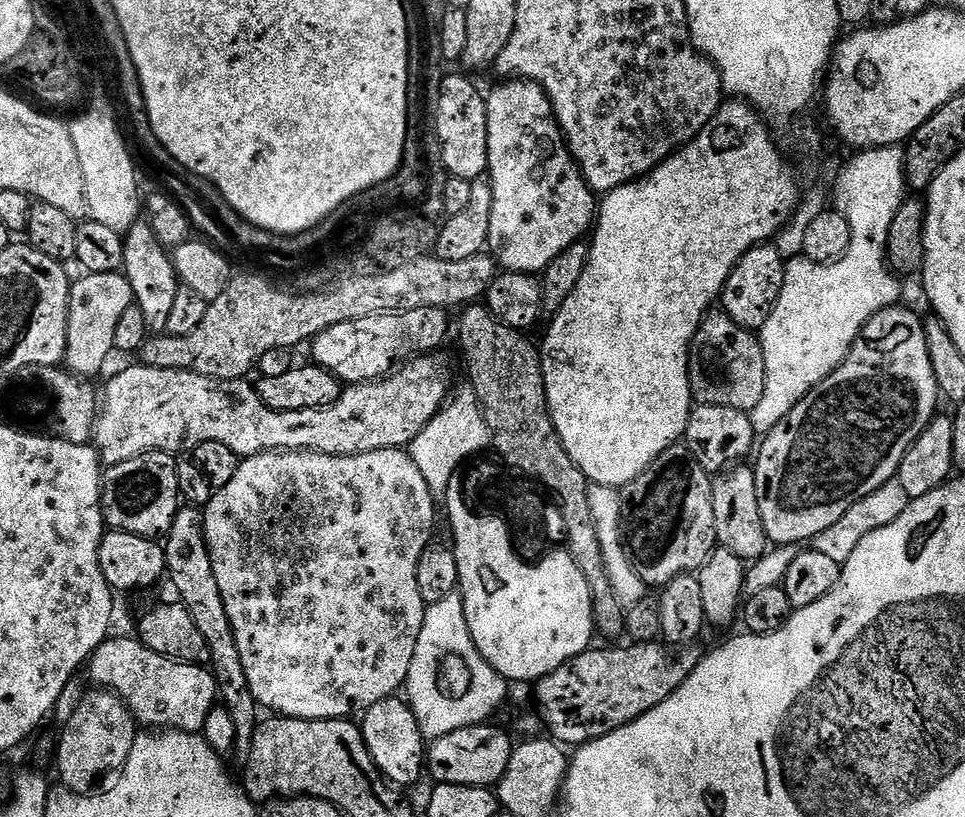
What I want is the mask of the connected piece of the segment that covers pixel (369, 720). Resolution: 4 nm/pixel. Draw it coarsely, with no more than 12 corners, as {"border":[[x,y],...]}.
{"border":[[370,706],[362,731],[385,781],[416,784],[426,741],[411,707]]}

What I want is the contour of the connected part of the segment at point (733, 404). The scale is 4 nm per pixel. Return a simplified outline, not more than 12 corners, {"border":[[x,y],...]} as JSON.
{"border":[[709,311],[688,349],[700,404],[751,413],[766,358],[755,331]]}

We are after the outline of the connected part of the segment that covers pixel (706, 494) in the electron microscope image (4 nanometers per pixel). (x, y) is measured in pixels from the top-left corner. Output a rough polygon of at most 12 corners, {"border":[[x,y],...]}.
{"border":[[683,443],[620,492],[645,585],[717,547],[713,477]]}

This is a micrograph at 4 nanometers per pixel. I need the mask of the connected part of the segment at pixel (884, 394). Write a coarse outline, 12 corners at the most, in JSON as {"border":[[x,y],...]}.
{"border":[[872,318],[763,437],[773,545],[899,473],[942,397],[924,320]]}

